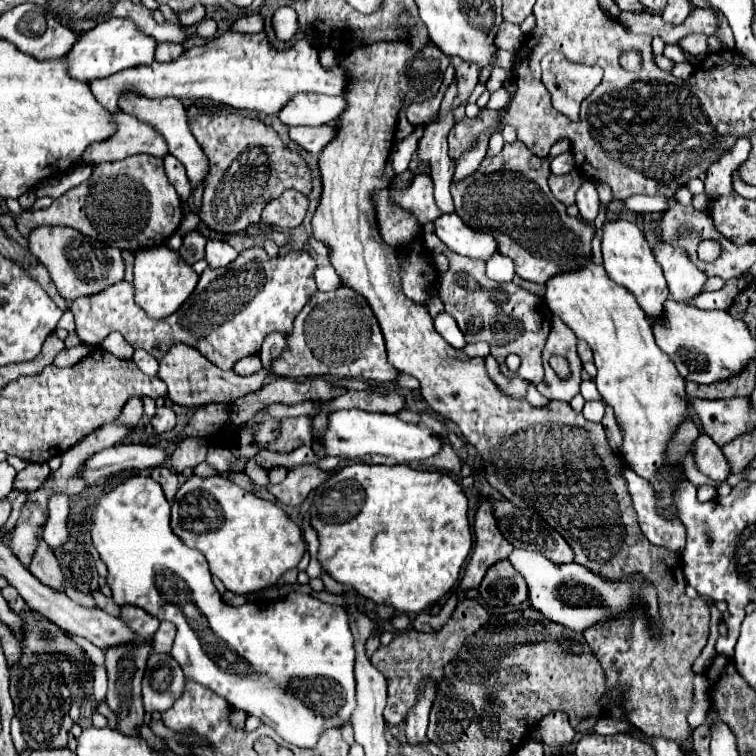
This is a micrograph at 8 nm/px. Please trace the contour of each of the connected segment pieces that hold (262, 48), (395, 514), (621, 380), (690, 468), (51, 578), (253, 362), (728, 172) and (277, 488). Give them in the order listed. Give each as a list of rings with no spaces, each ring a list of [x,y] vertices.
[[[224,33],[202,47],[186,49],[176,61],[154,61],[152,65],[142,65],[140,69],[124,69],[112,77],[90,81],[88,85],[104,109],[114,115],[120,113],[118,101],[122,93],[136,93],[152,99],[212,99],[216,103],[226,103],[228,107],[276,115],[294,93],[314,91],[340,95],[346,87],[346,73],[340,67],[332,71],[322,69],[318,61],[318,49],[306,41],[296,41],[290,49],[276,51],[266,39],[266,33]]]
[[[352,463],[342,467],[314,491],[310,521],[318,531],[322,569],[376,605],[390,605],[404,615],[422,613],[450,593],[472,549],[468,499],[462,487],[448,473],[420,471],[408,465]]]
[[[592,255],[584,269],[572,273],[558,273],[546,281],[546,305],[556,313],[578,339],[586,341],[594,351],[598,369],[596,385],[604,403],[614,407],[616,421],[624,429],[622,455],[632,471],[648,479],[660,495],[660,509],[668,515],[676,513],[672,505],[672,485],[664,483],[658,469],[664,465],[664,447],[676,425],[688,415],[684,379],[676,371],[668,355],[656,345],[650,321],[640,309],[632,293],[622,285],[612,283],[606,269],[596,265]]]
[[[688,453],[686,455],[686,459],[684,459],[684,471],[686,477],[696,486],[711,484],[716,485],[714,481],[712,481],[709,477],[706,477],[702,472],[699,471],[698,467],[696,467],[696,463],[694,461],[694,457],[692,453]]]
[[[40,539],[40,545],[38,545],[38,549],[32,557],[32,565],[28,569],[32,571],[32,575],[36,579],[44,581],[44,585],[50,585],[54,589],[62,587],[62,571],[60,571],[58,559],[44,539]]]
[[[258,355],[236,361],[236,365],[234,365],[234,373],[238,373],[238,375],[250,375],[250,373],[256,373],[258,369],[262,369],[262,363],[260,363]]]
[[[738,139],[734,149],[730,153],[726,153],[720,161],[716,161],[710,169],[708,169],[708,177],[704,181],[706,185],[706,195],[710,199],[734,193],[734,187],[730,183],[732,173],[736,171],[736,167],[748,157],[750,151],[750,141],[748,139]]]
[[[302,465],[292,467],[286,479],[278,485],[268,485],[268,491],[286,505],[298,505],[306,499],[306,495],[318,487],[326,479],[326,471],[318,469],[316,465]]]

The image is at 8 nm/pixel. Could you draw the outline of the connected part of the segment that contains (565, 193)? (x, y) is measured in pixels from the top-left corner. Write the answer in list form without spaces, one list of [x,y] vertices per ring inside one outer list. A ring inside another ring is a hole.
[[[574,169],[572,173],[568,173],[568,175],[550,175],[548,177],[548,185],[550,185],[550,191],[552,191],[552,195],[558,199],[558,201],[562,201],[564,205],[574,205],[574,201],[576,201],[576,189],[582,185],[582,175]]]

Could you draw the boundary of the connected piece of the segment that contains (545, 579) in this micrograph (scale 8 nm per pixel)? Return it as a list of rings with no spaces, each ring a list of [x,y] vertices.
[[[514,549],[508,559],[526,579],[532,607],[538,609],[546,619],[582,633],[584,629],[610,621],[622,613],[642,611],[650,621],[652,635],[656,639],[660,637],[656,587],[652,587],[650,581],[644,583],[642,581],[644,577],[640,577],[640,573],[632,573],[628,577],[622,577],[620,581],[606,581],[604,577],[584,569],[584,565],[576,561],[566,565],[554,565],[542,553],[524,551],[524,549]]]

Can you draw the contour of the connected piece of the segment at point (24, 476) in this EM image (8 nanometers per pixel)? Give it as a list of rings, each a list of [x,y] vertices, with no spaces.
[[[28,463],[26,469],[17,473],[13,488],[26,493],[35,491],[42,485],[49,473],[48,463]]]

